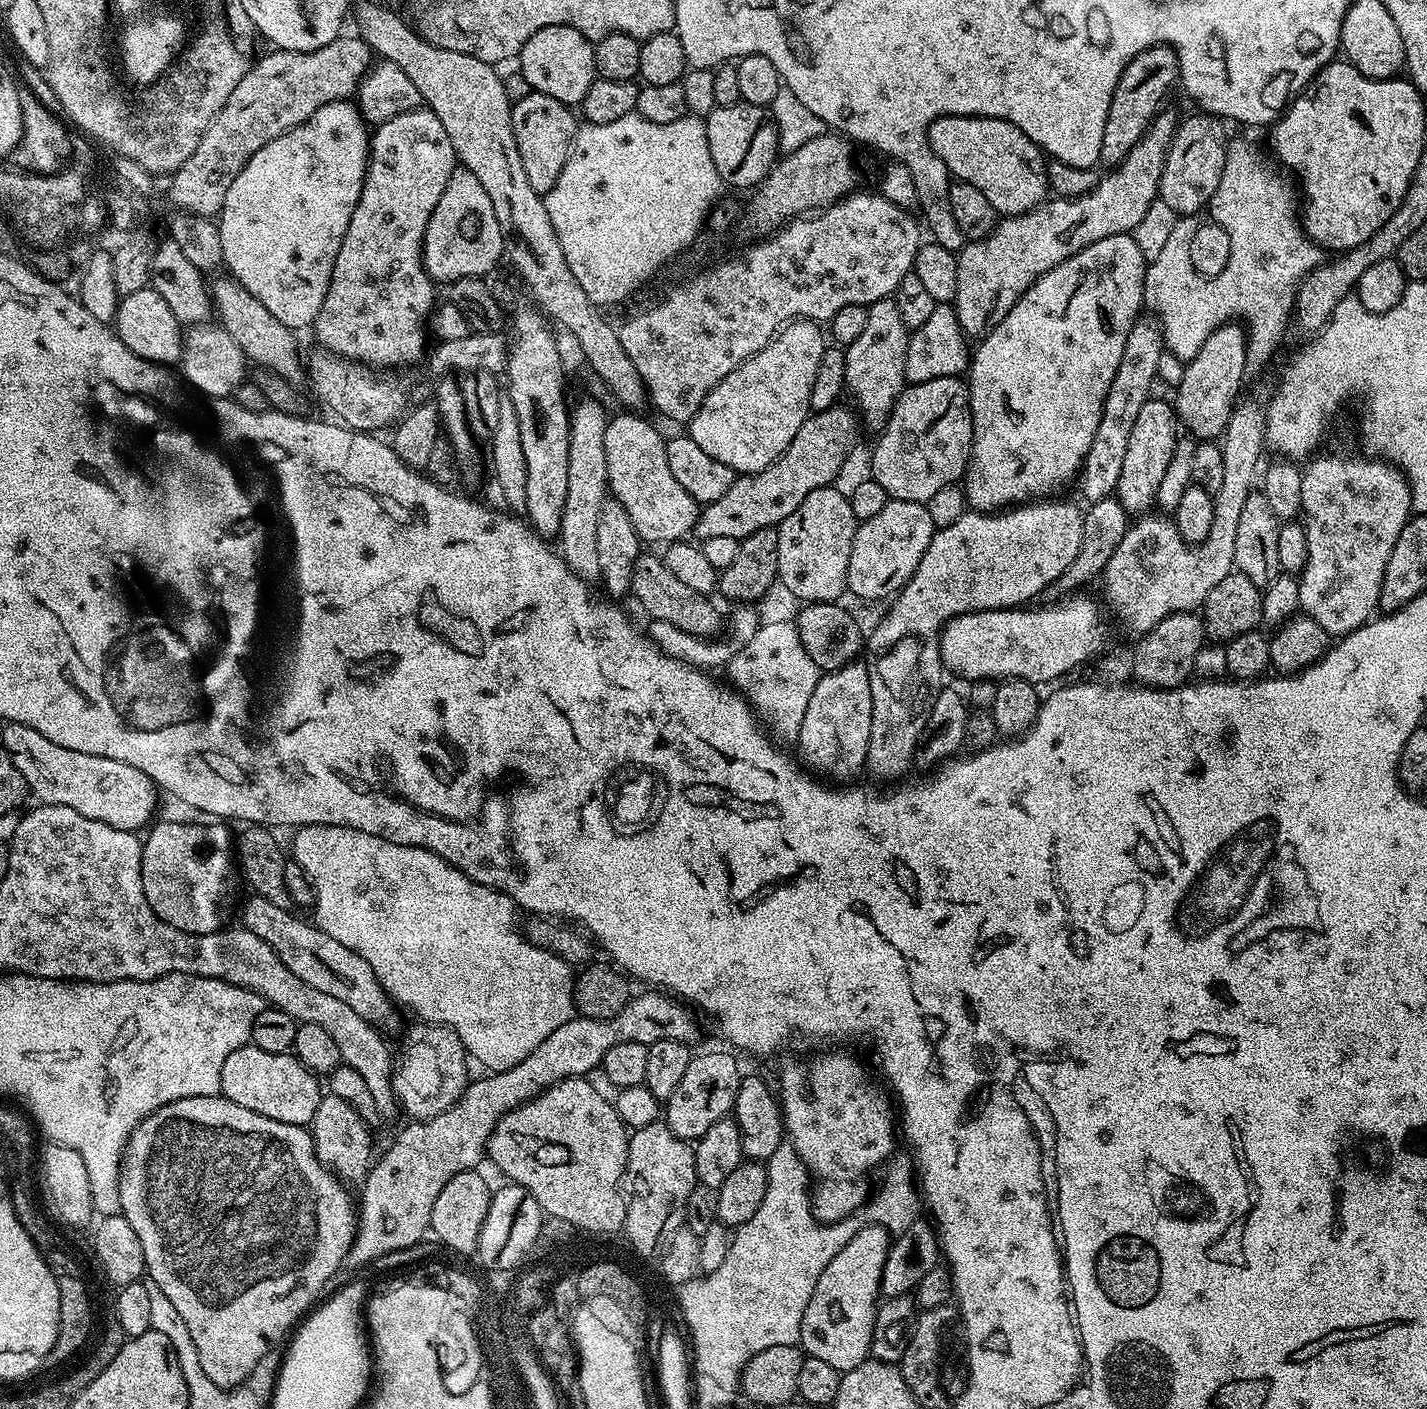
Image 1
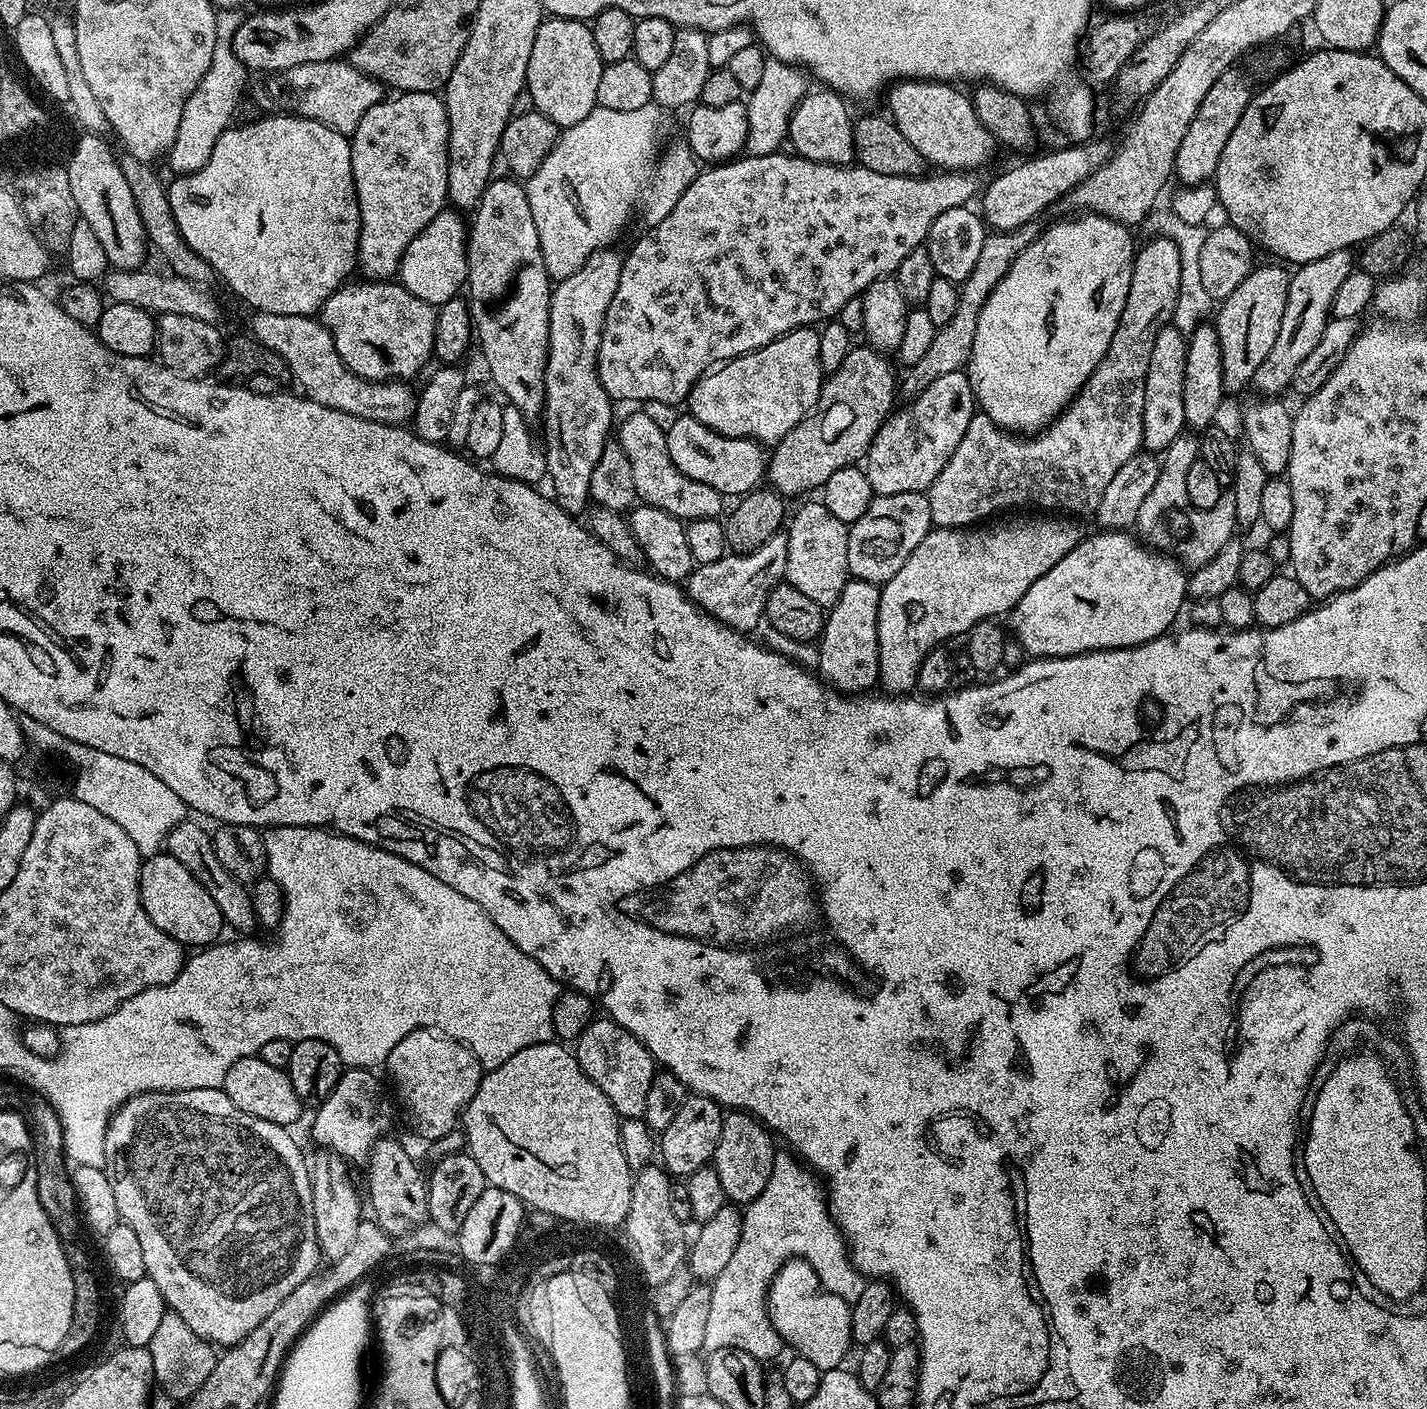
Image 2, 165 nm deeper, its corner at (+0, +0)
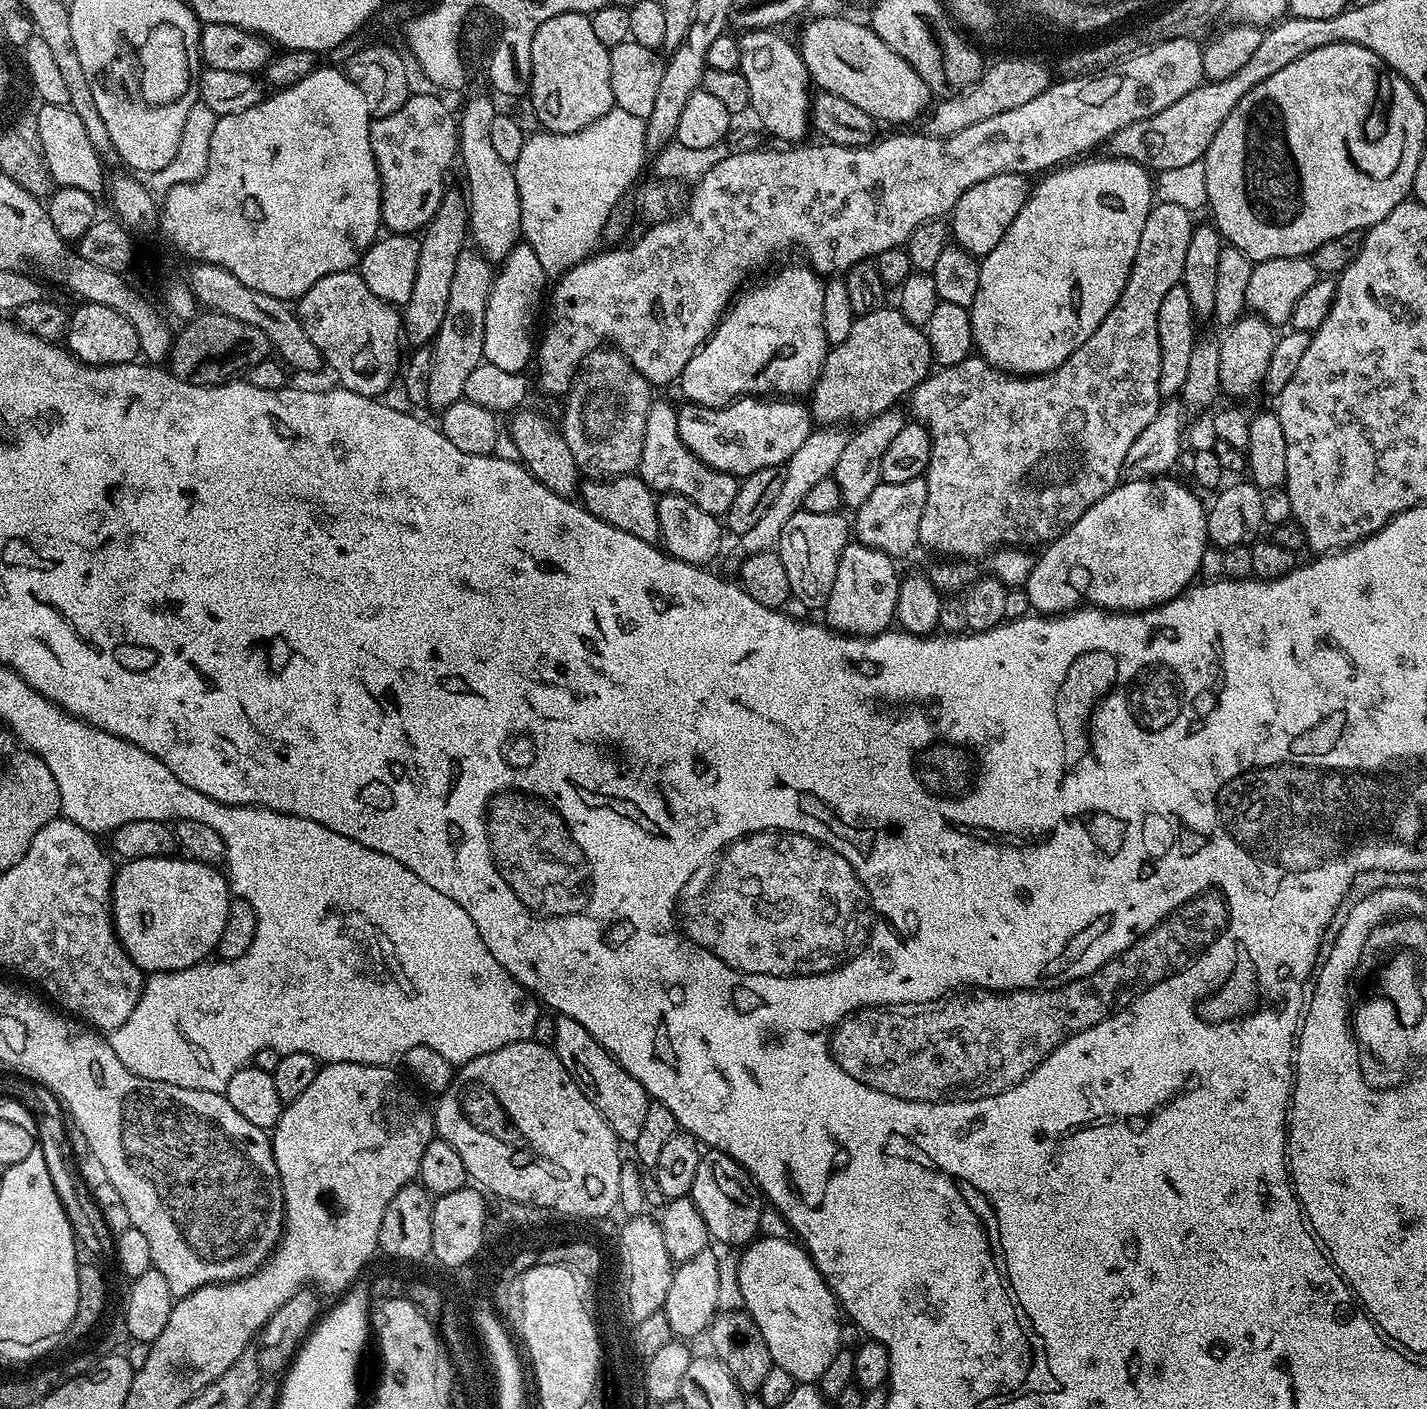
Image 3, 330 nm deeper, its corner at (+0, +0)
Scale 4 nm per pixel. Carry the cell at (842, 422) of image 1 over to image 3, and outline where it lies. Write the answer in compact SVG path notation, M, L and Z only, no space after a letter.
M885 306L865 316L857 316L854 326L850 326L850 335L843 342L833 344L828 349L828 357L824 359L820 377L816 379L816 386L810 393L812 419L820 426L838 426L842 424L842 420L871 420L880 412L899 405L903 396L905 399L928 379L933 368L934 361L927 331L914 326L914 322L906 322L899 307Z

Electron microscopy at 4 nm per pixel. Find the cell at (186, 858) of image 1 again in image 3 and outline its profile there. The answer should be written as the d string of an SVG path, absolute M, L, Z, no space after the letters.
M176 854L138 858L121 863L112 877L112 922L120 944L141 972L177 972L203 964L215 953L232 899L228 877L219 867Z

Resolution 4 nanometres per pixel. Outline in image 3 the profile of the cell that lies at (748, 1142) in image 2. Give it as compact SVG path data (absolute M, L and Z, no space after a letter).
M708 1150L701 1155L690 1195L694 1206L698 1206L698 1214L702 1214L702 1222L706 1222L706 1230L713 1241L747 1246L757 1239L762 1193L752 1175L738 1161L730 1158L730 1154Z

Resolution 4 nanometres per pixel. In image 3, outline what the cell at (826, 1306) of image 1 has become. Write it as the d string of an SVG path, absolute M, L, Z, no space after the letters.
M761 1235L752 1241L743 1249L744 1252L740 1256L740 1265L734 1269L736 1277L736 1286L738 1289L738 1300L741 1300L743 1311L758 1326L758 1330L762 1330L762 1338L766 1338L766 1346L770 1349L770 1358L775 1367L786 1370L786 1374L790 1374L797 1382L816 1382L822 1374L826 1374L826 1366L830 1366L830 1362L834 1362L837 1352L841 1351L840 1344L840 1320L842 1321L842 1309L840 1301L837 1300L835 1294L830 1290L830 1286L822 1278L822 1274L818 1270L818 1266L814 1266L814 1262L809 1258L808 1252L795 1239L788 1236L766 1236Z

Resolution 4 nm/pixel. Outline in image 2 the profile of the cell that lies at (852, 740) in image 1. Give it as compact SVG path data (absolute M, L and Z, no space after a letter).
M849 579L848 585L831 608L827 609L824 630L818 641L820 661L818 672L825 684L841 694L864 694L877 687L880 679L878 666L878 602L877 585Z

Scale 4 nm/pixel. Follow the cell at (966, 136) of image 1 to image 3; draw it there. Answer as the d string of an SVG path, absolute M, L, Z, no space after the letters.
M844 14L817 15L812 19L816 20L805 26L798 47L811 83L819 91L838 94L838 98L854 102L854 106L866 110L876 122L908 124L929 111L934 93L922 82L918 70L914 70L906 58L894 54L871 26L847 20Z

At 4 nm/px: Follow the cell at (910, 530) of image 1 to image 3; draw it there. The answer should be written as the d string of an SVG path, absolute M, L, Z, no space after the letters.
M910 478L910 482L881 482L862 502L860 508L855 509L854 536L857 541L874 550L882 550L887 556L901 558L912 547L920 544L918 526L922 523L922 510L926 510L927 482L924 478Z

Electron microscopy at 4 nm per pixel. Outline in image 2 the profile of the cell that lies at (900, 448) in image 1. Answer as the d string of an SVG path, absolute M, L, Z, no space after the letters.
M967 371L946 374L930 382L922 394L907 401L903 407L901 412L896 410L889 415L868 448L866 471L876 496L927 493L938 474L942 474L942 466L950 462L950 454L958 450L962 434L966 434L978 412Z

